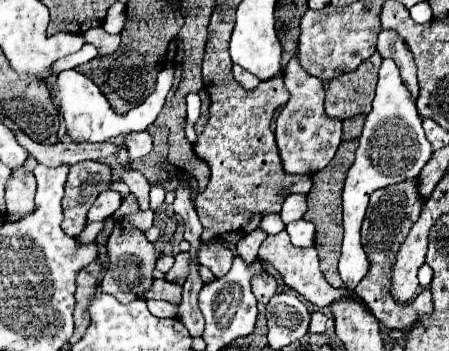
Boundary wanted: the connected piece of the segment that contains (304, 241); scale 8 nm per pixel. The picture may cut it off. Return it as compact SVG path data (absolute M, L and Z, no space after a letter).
M305 219L289 223L285 229L291 237L291 243L297 247L311 247L315 243L315 225Z

